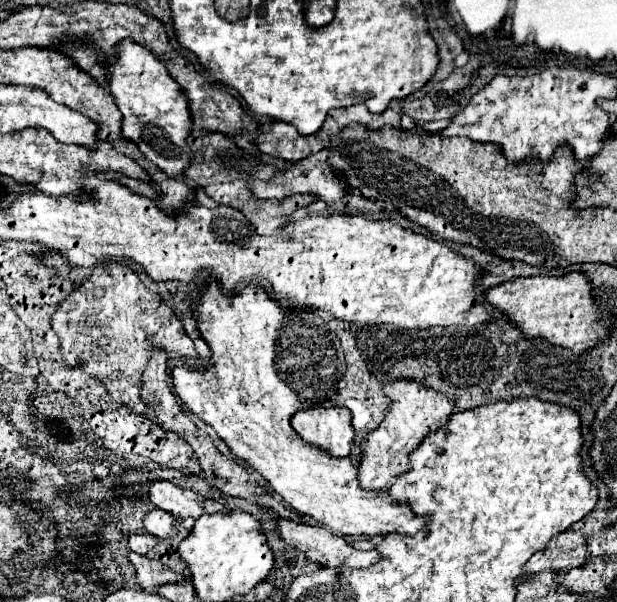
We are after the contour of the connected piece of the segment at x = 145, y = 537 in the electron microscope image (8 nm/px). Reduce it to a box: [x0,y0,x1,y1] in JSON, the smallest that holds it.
[127,534,157,554]

